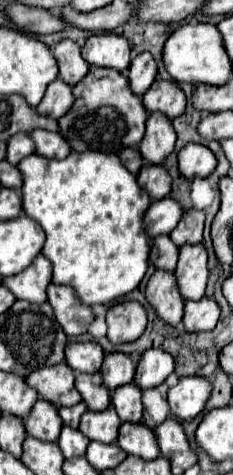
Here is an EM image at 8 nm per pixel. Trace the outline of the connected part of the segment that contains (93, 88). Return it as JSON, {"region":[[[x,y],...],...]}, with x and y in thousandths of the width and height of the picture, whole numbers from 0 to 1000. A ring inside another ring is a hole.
{"region":[[[416,141],[391,145],[348,175],[313,183],[322,217],[279,246],[253,251],[253,280],[296,301],[305,318],[433,318],[433,322],[511,322],[536,305],[597,305],[622,280],[631,234],[605,217],[605,204],[571,200],[554,171],[494,145]]]}

